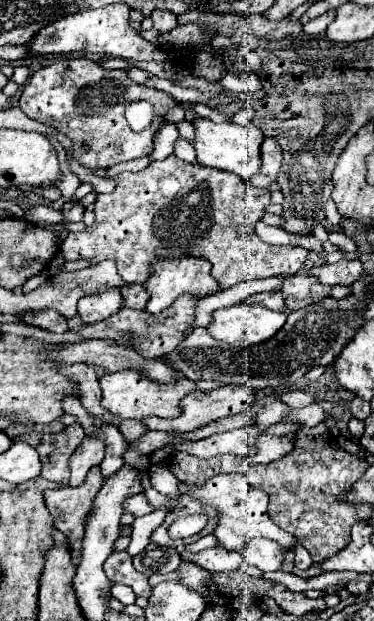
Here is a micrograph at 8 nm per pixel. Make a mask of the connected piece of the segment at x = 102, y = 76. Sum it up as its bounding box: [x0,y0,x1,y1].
[18,57,180,169]

